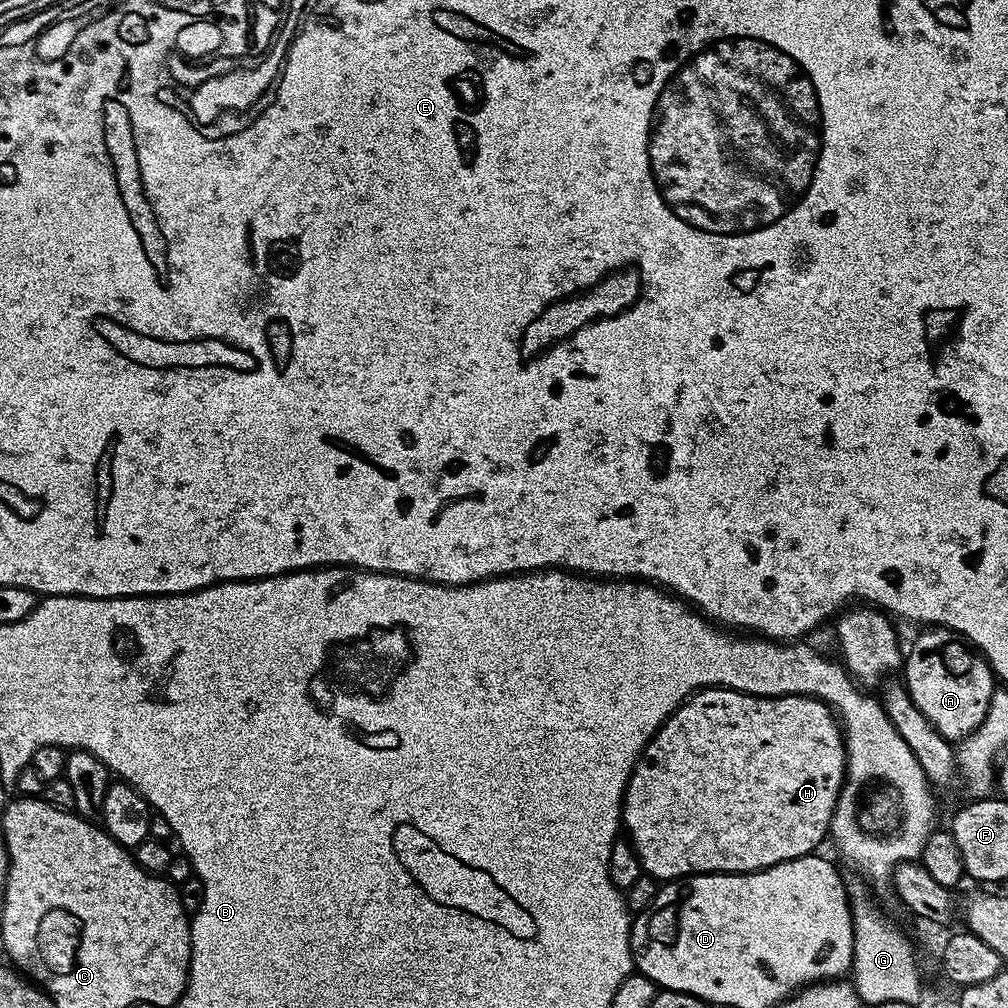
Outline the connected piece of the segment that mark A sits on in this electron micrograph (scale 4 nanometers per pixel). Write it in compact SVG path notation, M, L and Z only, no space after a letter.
M932 626L921 632L924 633L913 642L912 649L909 652L907 649L903 657L902 683L908 689L914 706L918 706L918 710L930 718L938 734L950 742L956 742L968 733L975 732L984 720L990 699L987 682L980 680L985 669L977 653L952 629Z

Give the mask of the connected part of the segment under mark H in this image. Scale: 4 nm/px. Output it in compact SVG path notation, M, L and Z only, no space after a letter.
M702 688L692 693L668 721L652 735L652 741L644 747L644 754L636 761L628 788L624 792L622 824L628 833L627 839L636 849L640 867L657 882L678 880L693 874L706 872L761 872L775 864L794 858L811 856L829 835L832 815L836 813L836 803L840 789L845 782L844 737L841 725L831 708L815 696L751 696L729 688Z

